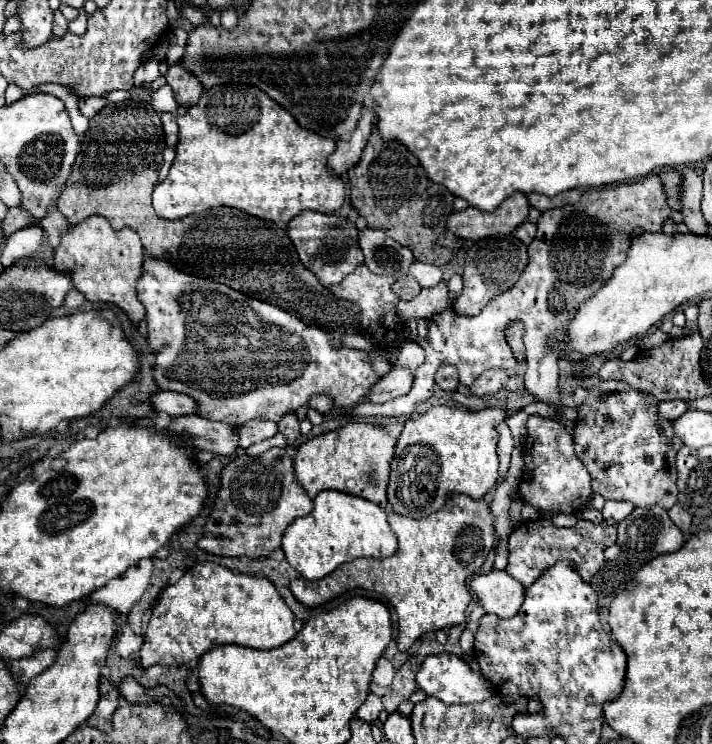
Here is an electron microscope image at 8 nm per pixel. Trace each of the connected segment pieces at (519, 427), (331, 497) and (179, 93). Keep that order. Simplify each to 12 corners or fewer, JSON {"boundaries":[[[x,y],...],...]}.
{"boundaries":[[[526,411],[508,417],[506,423],[516,445],[526,441]],[[316,495],[282,539],[310,581],[356,557],[390,557],[396,535],[376,503]],[[176,63],[164,75],[178,105],[194,105],[202,85]]]}

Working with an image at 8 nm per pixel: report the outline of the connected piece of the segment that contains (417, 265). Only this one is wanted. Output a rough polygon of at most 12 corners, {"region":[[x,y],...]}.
{"region":[[412,261],[410,275],[422,287],[442,281],[442,271],[434,265]]}

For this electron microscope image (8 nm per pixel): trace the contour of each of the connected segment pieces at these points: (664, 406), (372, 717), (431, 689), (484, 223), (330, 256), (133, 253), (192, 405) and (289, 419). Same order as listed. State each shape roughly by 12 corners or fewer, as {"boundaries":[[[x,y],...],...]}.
{"boundaries":[[[660,401],[658,417],[678,419],[688,409],[686,401]],[[374,693],[356,711],[366,723],[374,723],[382,711],[382,701]],[[450,653],[430,655],[416,683],[446,705],[494,695]],[[514,193],[484,213],[468,207],[446,227],[462,239],[510,233],[528,219],[528,199]],[[304,211],[288,235],[324,287],[362,261],[358,229]],[[92,215],[70,227],[54,267],[88,301],[134,323],[144,247],[134,229]],[[158,391],[154,409],[170,417],[192,415],[198,403],[190,395]],[[286,413],[278,431],[286,435],[288,445],[300,437],[298,415]]]}

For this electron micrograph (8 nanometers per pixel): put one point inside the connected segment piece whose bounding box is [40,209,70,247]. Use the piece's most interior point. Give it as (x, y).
(54, 223)

